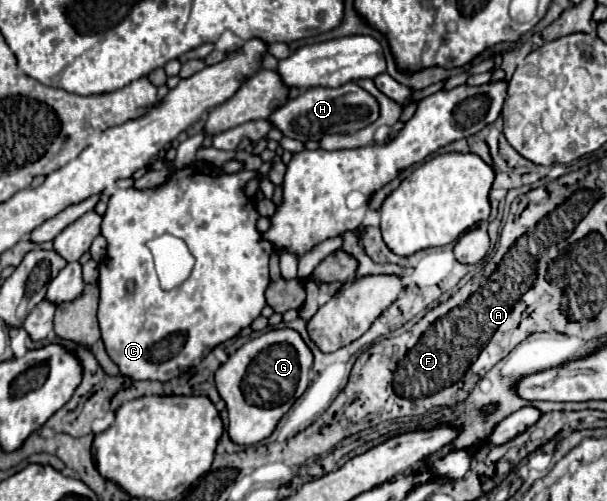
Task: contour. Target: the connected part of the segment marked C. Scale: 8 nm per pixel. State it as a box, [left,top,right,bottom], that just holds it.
[97,165,273,381]

